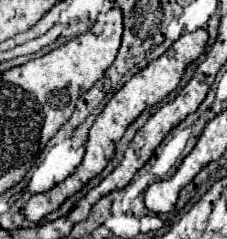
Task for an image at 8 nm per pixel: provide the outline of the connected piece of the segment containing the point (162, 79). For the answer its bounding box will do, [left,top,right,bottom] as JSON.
[23,29,207,223]

